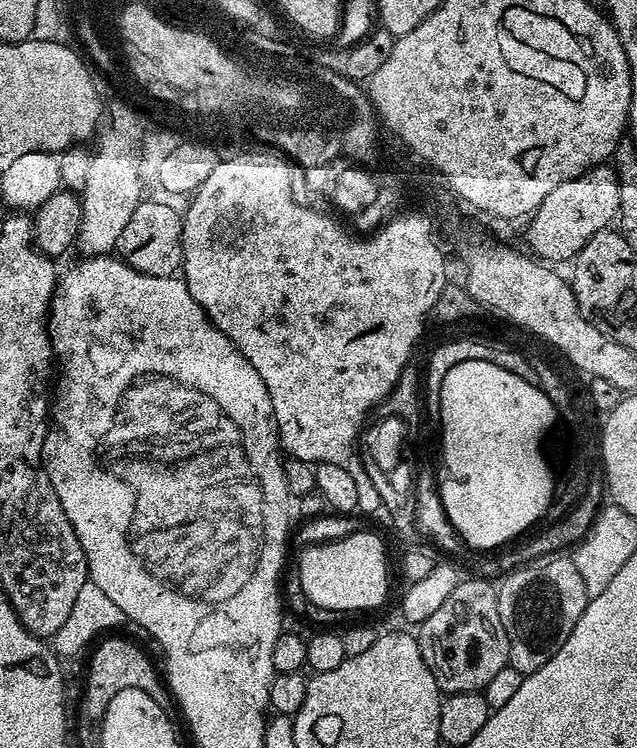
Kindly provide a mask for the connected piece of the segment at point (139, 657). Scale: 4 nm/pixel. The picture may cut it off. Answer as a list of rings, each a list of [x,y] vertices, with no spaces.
[[[112,634],[101,639],[91,649],[93,652],[92,657],[88,660],[88,677],[84,680],[84,697],[80,700],[80,716],[88,728],[95,729],[99,725],[106,714],[106,706],[110,706],[114,694],[118,694],[122,690],[130,690],[131,688],[142,690],[157,698],[163,697],[163,692],[164,695],[166,692],[165,681],[158,668],[158,673],[156,673],[151,658],[138,645],[131,644],[130,641],[123,640],[122,637],[116,635],[120,634]]]

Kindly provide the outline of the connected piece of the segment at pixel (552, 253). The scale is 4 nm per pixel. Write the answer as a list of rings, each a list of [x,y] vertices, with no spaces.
[[[612,166],[591,168],[570,182],[562,182],[562,186],[554,186],[554,190],[546,194],[542,206],[538,206],[527,221],[527,251],[552,266],[562,261],[576,251],[588,236],[603,232],[619,217],[619,186],[620,180]]]

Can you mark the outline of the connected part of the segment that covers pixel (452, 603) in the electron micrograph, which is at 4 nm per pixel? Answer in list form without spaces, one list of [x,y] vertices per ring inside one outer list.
[[[461,579],[460,584],[454,586],[454,594],[446,598],[445,604],[435,614],[430,614],[424,624],[419,625],[418,639],[422,658],[426,658],[426,666],[432,668],[441,693],[481,691],[490,682],[490,678],[498,674],[498,670],[509,667],[508,635],[498,614],[497,591],[497,585],[488,580]]]

